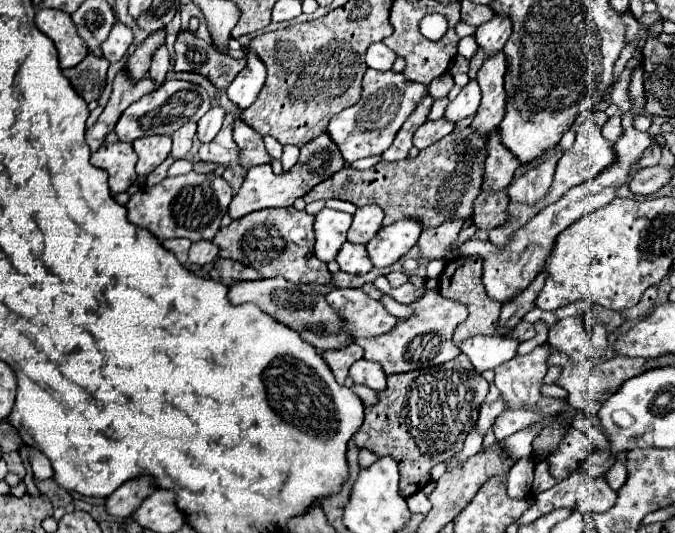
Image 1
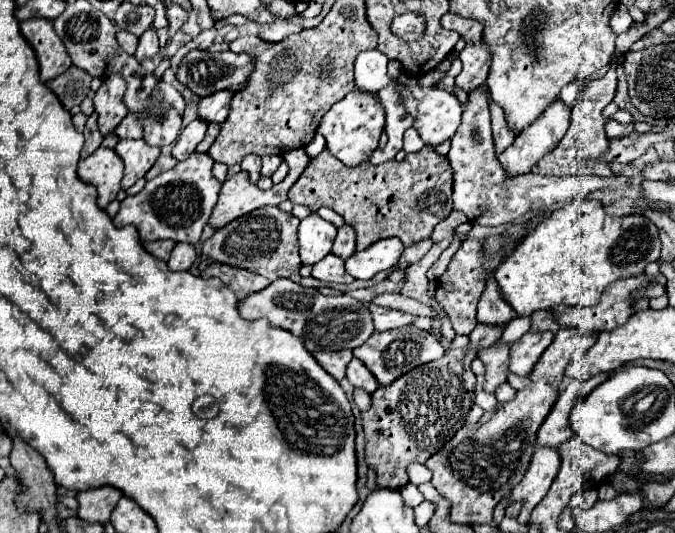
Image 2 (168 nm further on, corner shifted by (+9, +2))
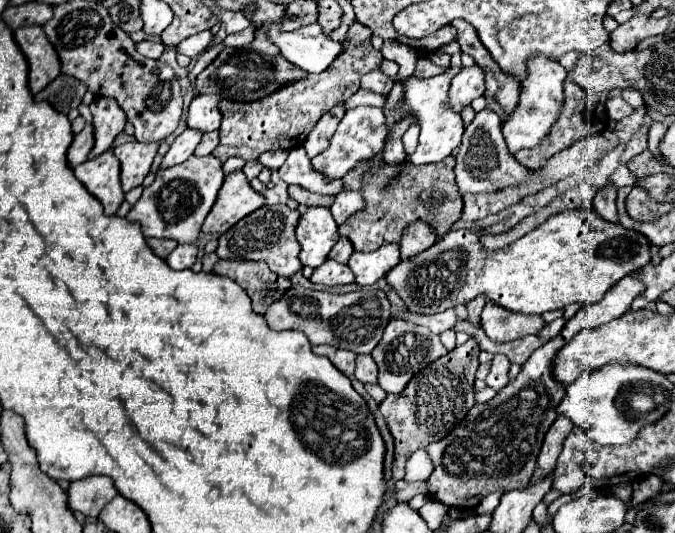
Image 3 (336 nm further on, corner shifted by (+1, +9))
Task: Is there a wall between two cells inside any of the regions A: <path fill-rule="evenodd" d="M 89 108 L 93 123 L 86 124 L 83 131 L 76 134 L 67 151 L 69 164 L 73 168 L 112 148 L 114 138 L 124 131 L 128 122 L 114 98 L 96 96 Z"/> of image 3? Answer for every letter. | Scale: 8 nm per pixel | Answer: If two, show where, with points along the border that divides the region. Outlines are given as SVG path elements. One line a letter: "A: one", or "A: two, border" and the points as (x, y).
A: two, border (93, 123), (94, 144), (90, 151), (90, 157)

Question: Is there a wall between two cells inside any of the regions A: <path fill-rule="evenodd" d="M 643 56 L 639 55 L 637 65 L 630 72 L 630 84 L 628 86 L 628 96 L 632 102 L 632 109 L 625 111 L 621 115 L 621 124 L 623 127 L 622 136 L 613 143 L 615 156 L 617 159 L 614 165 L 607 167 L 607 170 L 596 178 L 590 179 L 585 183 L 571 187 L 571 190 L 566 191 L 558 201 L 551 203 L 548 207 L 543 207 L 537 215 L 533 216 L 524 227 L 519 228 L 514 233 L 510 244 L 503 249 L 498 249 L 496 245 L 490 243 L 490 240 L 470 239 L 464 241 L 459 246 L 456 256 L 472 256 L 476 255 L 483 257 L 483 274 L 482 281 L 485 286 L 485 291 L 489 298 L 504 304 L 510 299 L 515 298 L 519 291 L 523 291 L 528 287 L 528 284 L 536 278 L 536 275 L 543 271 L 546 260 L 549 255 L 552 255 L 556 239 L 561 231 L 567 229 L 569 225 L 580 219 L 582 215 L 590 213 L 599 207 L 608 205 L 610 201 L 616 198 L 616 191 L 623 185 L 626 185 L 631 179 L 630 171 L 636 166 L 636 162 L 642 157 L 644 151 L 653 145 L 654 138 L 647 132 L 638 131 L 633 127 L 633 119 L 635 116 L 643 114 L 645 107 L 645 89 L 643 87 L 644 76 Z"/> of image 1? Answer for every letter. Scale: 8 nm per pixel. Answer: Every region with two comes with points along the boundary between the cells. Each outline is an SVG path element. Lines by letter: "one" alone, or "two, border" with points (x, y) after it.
A: one

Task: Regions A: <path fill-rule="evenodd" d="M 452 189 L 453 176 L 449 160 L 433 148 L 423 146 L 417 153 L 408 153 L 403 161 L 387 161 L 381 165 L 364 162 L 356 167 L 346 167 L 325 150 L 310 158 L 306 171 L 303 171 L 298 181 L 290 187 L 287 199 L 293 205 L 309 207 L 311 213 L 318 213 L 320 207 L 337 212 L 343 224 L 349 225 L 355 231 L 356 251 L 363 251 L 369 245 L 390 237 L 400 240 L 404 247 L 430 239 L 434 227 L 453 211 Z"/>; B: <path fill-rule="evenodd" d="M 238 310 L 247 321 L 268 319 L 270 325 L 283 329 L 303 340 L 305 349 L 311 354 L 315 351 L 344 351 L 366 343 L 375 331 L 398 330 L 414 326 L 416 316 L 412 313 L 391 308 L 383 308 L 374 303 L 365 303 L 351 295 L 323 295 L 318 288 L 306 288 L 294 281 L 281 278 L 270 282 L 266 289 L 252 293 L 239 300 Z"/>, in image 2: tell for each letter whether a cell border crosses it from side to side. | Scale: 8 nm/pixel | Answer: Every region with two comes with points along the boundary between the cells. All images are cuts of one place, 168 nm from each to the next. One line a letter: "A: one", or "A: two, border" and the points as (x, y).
A: one
B: two, border (367, 303), (367, 309), (375, 330)

